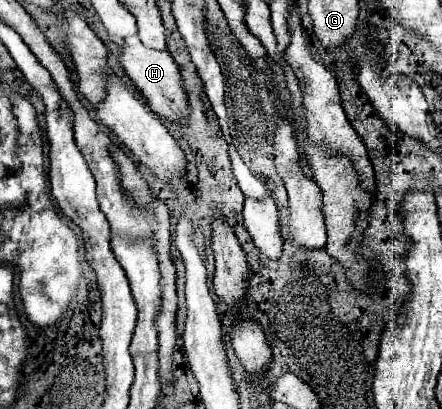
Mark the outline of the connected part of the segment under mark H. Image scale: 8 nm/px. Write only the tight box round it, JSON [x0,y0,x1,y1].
[120,37,190,123]

